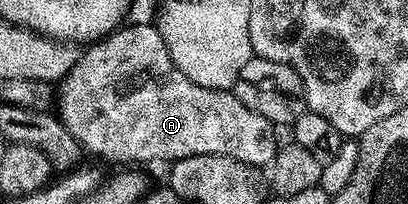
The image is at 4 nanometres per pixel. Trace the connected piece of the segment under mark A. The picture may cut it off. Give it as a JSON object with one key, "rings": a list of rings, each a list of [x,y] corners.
{"rings":[[[127,24],[125,27],[115,29],[110,36],[103,37],[101,41],[93,42],[87,48],[90,50],[83,57],[81,54],[75,60],[74,66],[66,73],[66,76],[57,82],[58,109],[56,108],[56,116],[62,122],[64,128],[75,137],[83,150],[87,154],[95,153],[96,156],[103,157],[106,161],[130,161],[126,163],[142,163],[138,161],[166,161],[165,163],[173,163],[185,157],[191,157],[192,155],[215,153],[216,155],[224,155],[237,161],[243,161],[249,165],[257,165],[259,167],[269,166],[270,162],[274,160],[274,156],[278,154],[280,148],[280,140],[278,141],[277,135],[274,134],[276,132],[274,122],[264,119],[264,115],[256,115],[256,111],[244,107],[244,103],[240,103],[240,99],[234,96],[233,92],[224,89],[200,87],[187,79],[184,71],[180,71],[176,67],[176,63],[172,63],[172,55],[164,43],[162,32],[158,30],[157,24],[129,25]]]}

